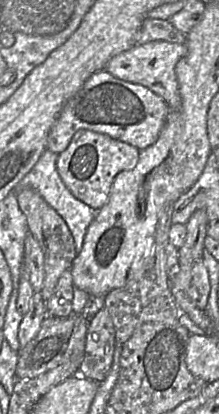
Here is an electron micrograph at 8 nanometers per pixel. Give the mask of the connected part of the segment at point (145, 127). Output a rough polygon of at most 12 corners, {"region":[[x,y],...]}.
{"region":[[103,69],[66,103],[47,150],[88,130],[144,151],[167,103]]}

